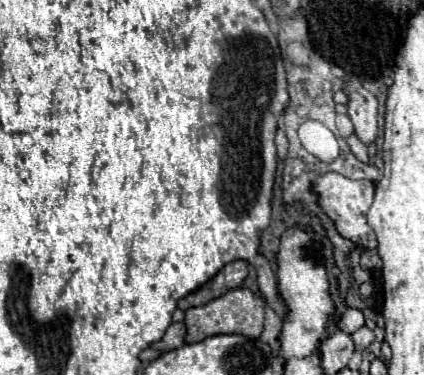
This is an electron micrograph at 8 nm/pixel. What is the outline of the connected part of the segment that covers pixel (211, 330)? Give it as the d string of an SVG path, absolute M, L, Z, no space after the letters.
M239 287L227 291L223 297L217 297L215 301L209 301L203 307L193 307L185 311L185 325L187 325L187 343L199 343L211 335L221 335L221 333L237 333L245 337L259 337L265 329L265 299L257 297L251 289Z

